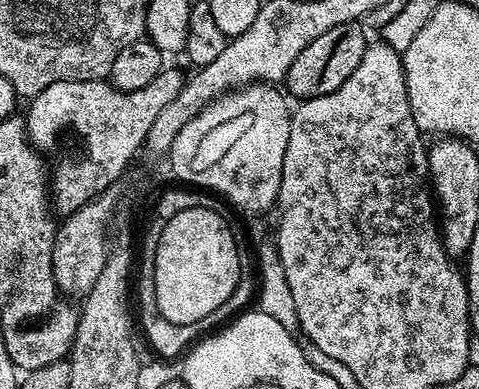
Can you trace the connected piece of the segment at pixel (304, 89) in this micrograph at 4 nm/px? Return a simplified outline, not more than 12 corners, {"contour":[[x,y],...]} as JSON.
{"contour":[[358,21],[321,32],[289,64],[285,90],[337,92],[369,38]]}

